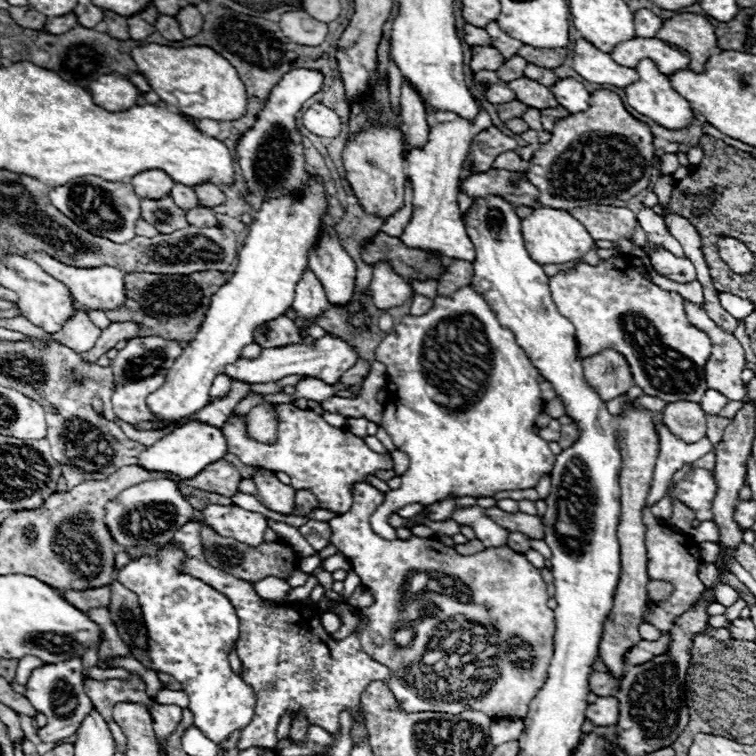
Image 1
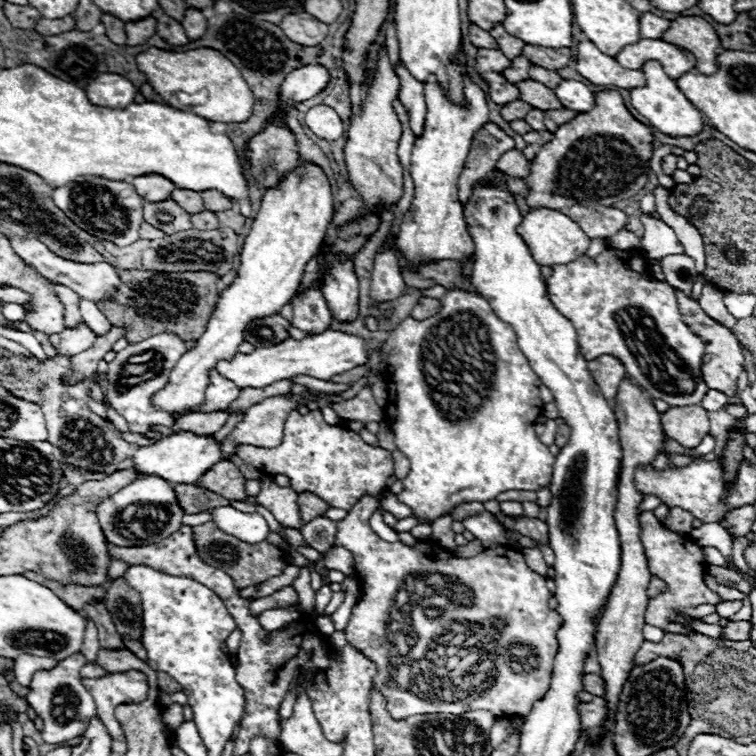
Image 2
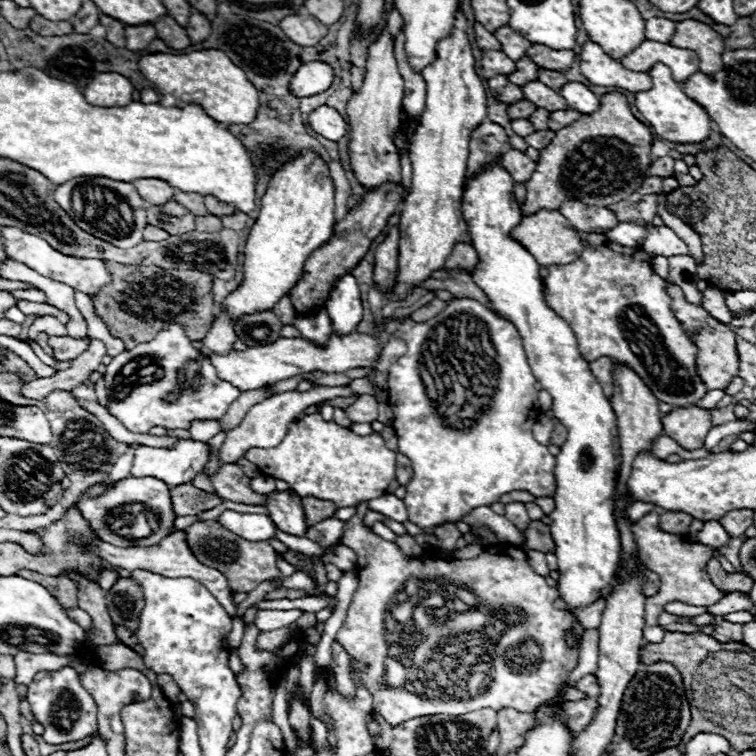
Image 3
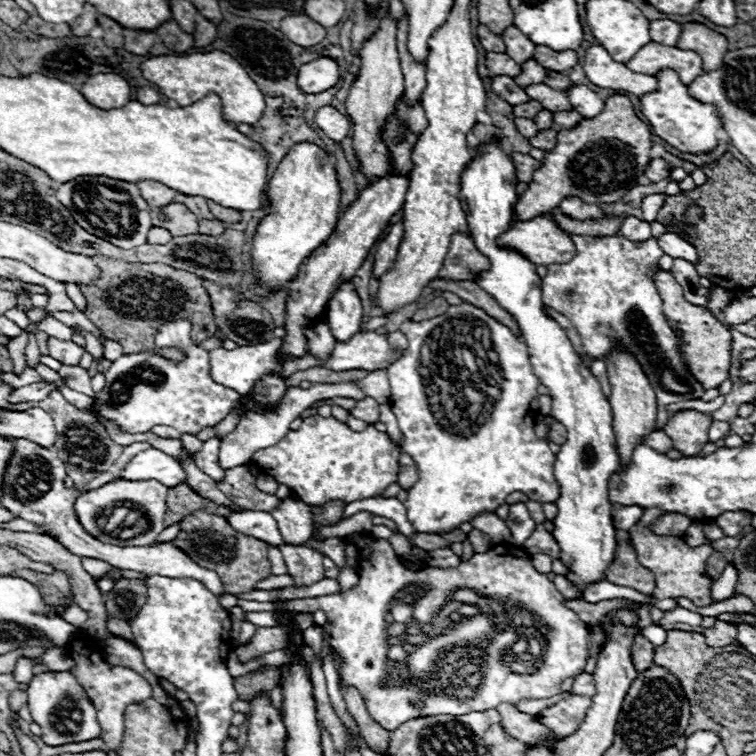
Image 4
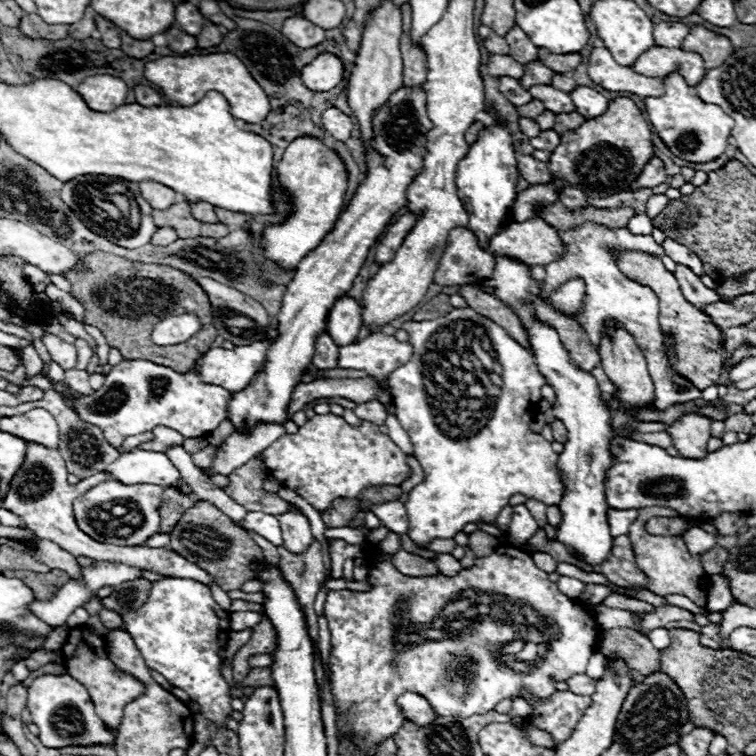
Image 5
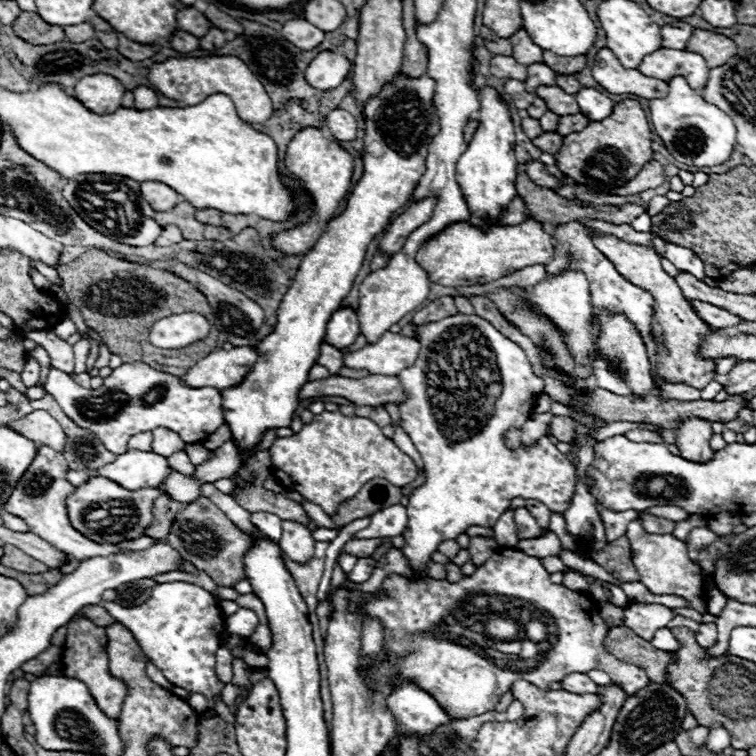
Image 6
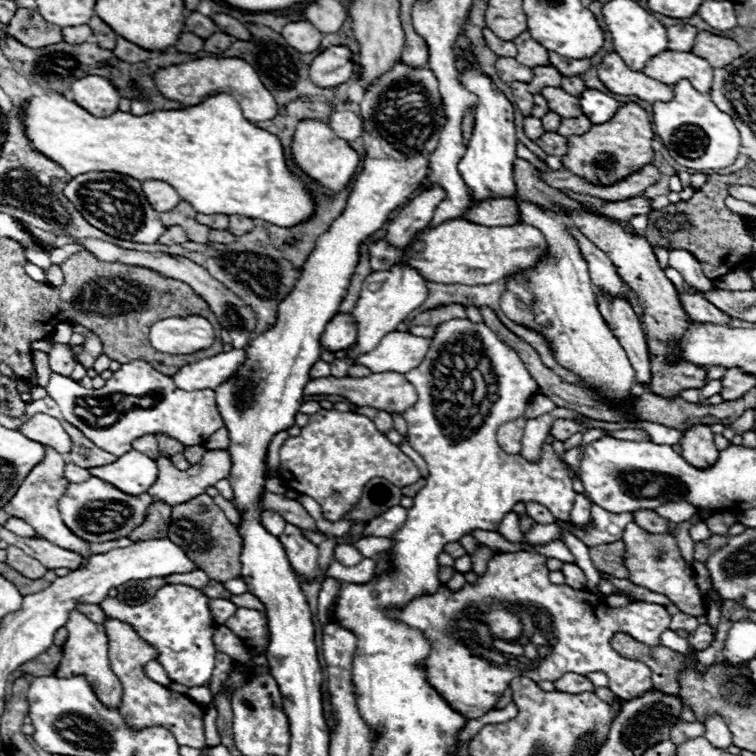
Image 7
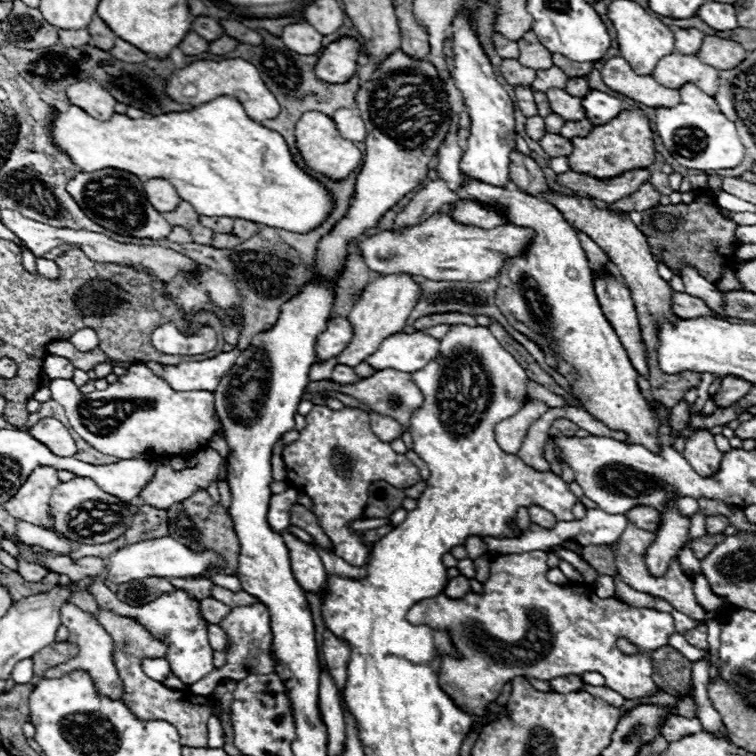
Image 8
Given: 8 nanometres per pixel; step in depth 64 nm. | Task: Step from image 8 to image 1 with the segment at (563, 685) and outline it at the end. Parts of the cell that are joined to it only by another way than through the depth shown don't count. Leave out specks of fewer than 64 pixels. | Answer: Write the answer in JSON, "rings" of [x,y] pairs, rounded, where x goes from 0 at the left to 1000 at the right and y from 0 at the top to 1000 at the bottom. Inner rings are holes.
{"rings":[[[786,889],[780,894],[780,913],[788,921],[812,921],[820,913],[820,899],[815,899],[799,889]]]}

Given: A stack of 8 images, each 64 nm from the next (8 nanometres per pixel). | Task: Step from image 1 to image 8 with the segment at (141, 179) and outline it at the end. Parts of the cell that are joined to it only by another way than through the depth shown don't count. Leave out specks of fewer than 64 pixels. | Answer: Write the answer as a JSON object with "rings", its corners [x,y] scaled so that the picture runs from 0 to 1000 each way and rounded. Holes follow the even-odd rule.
{"rings":[[[201,235],[201,238],[193,238],[190,241],[190,254],[198,265],[198,270],[212,280],[228,280],[238,267],[241,262],[233,257],[233,251],[214,235]]]}

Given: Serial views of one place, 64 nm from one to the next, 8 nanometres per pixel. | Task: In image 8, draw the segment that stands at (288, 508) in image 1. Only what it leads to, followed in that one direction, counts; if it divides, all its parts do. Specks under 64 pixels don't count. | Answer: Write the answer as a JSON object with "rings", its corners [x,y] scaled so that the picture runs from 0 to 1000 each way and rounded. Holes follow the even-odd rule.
{"rings":[[[381,701],[373,704],[373,712],[376,712],[376,720],[381,725],[386,757],[389,757],[389,765],[394,767],[394,772],[402,780],[423,783],[423,775],[431,767],[431,754],[426,749],[426,741],[423,741],[423,733],[418,730],[418,725],[394,714]]]}

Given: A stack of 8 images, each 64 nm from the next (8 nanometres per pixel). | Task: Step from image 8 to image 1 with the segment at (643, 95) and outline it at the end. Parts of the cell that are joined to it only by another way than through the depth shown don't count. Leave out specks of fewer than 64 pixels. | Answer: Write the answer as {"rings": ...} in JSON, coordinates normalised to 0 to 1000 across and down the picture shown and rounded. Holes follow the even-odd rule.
{"rings":[[[765,50],[757,63],[757,90],[778,108],[786,111],[810,111],[817,116],[828,116],[831,111],[844,106],[839,90],[828,90],[815,85],[802,69],[786,63],[778,53]]]}

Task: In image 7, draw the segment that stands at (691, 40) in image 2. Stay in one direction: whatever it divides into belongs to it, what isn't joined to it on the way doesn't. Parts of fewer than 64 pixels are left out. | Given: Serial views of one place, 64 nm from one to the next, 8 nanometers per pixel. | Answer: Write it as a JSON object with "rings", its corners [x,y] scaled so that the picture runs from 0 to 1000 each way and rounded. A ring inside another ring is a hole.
{"rings":[[[926,42],[921,48],[915,69],[937,79],[942,90],[958,90],[960,85],[966,85],[971,77],[979,74],[979,61],[966,50],[944,48],[939,42]]]}

